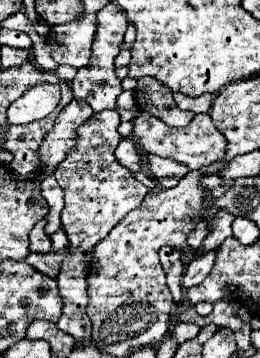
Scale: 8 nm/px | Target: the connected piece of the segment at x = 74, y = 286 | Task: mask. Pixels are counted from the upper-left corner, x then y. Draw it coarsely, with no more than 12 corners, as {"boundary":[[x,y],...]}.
{"boundary":[[116,109],[92,113],[54,177],[68,257],[56,323],[90,339],[86,253],[140,207]]}

